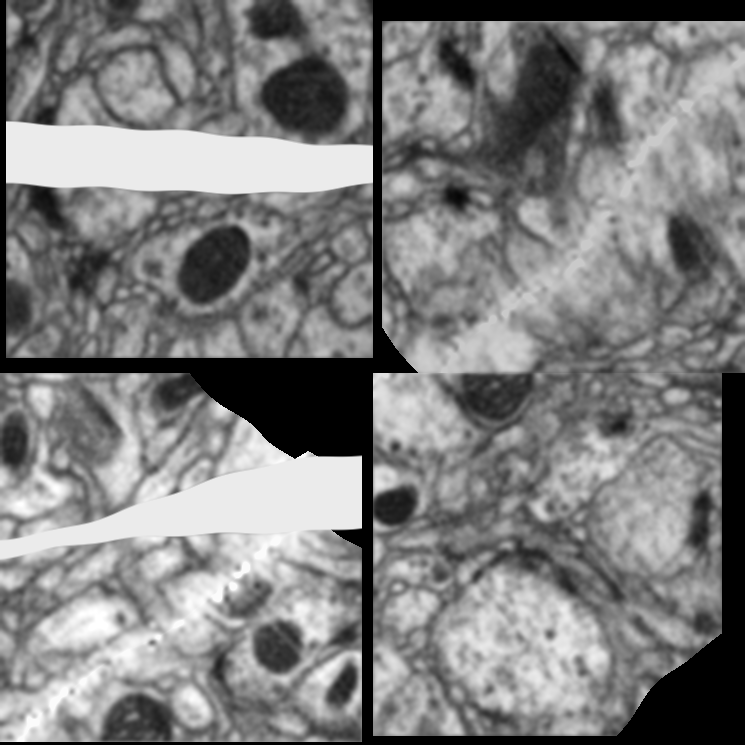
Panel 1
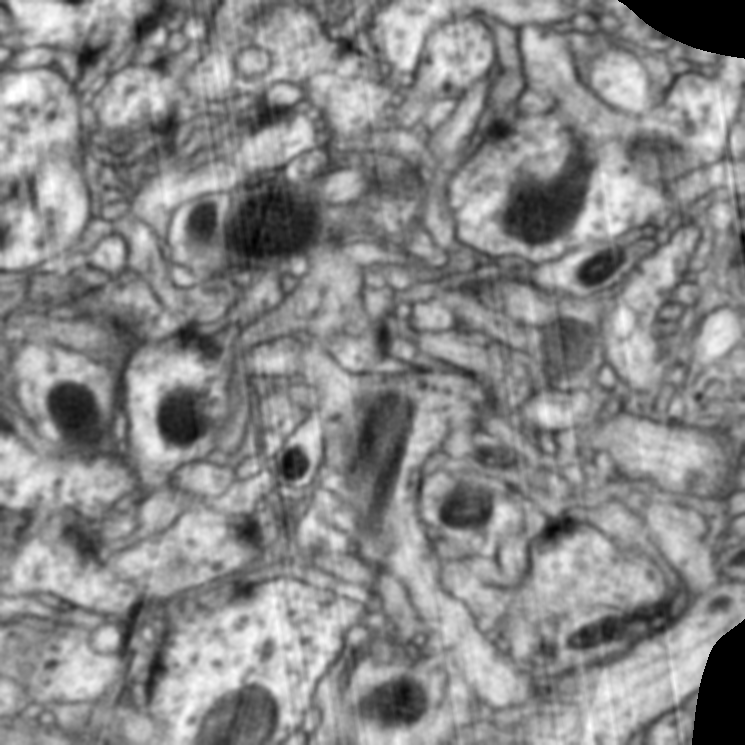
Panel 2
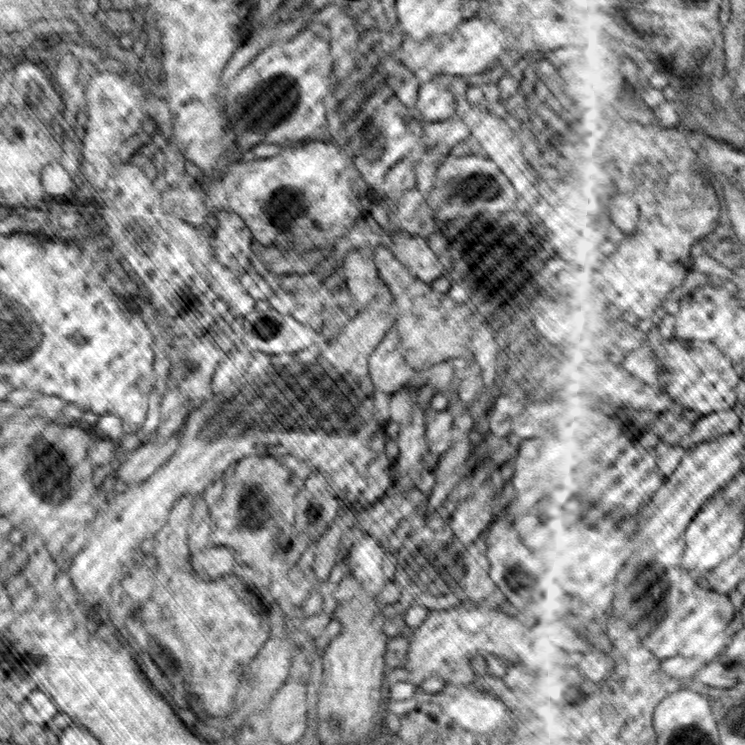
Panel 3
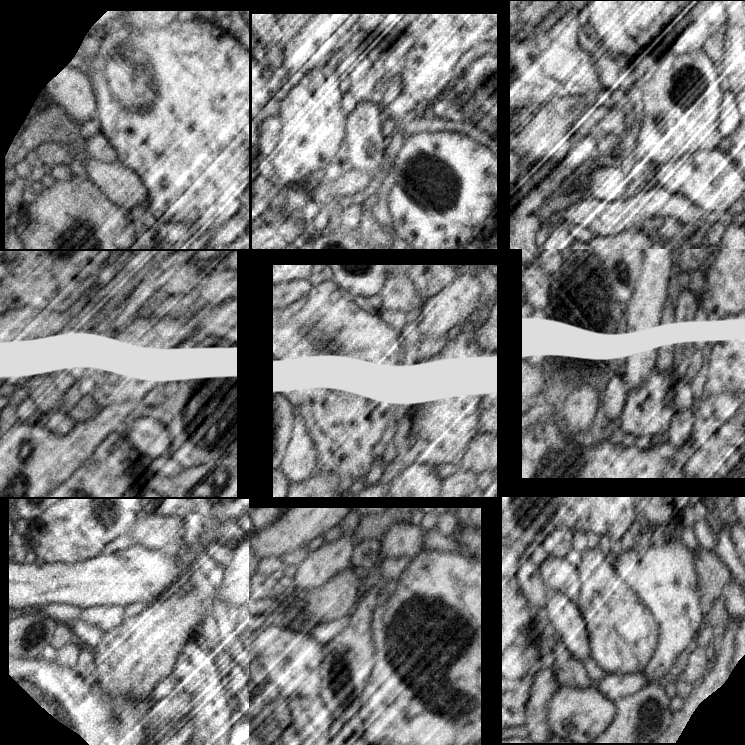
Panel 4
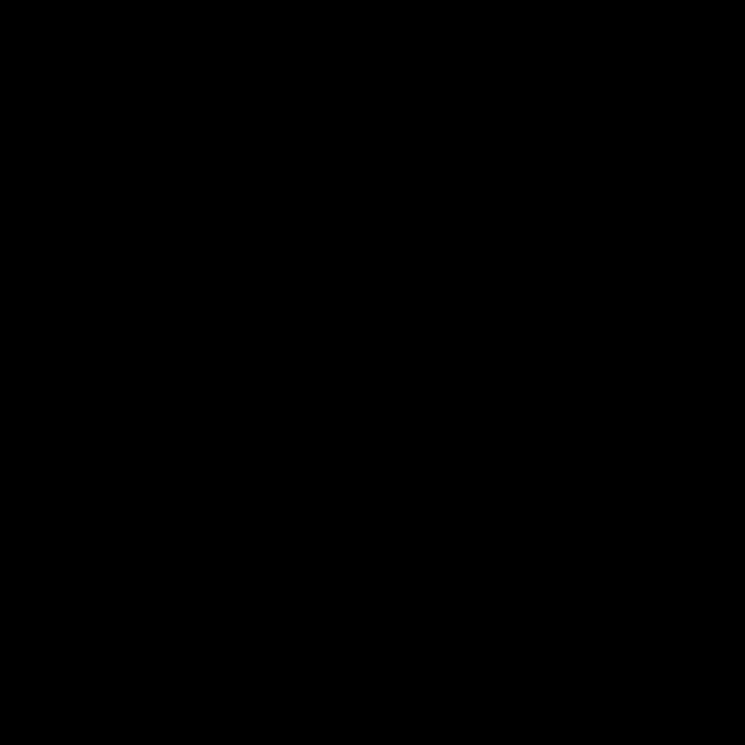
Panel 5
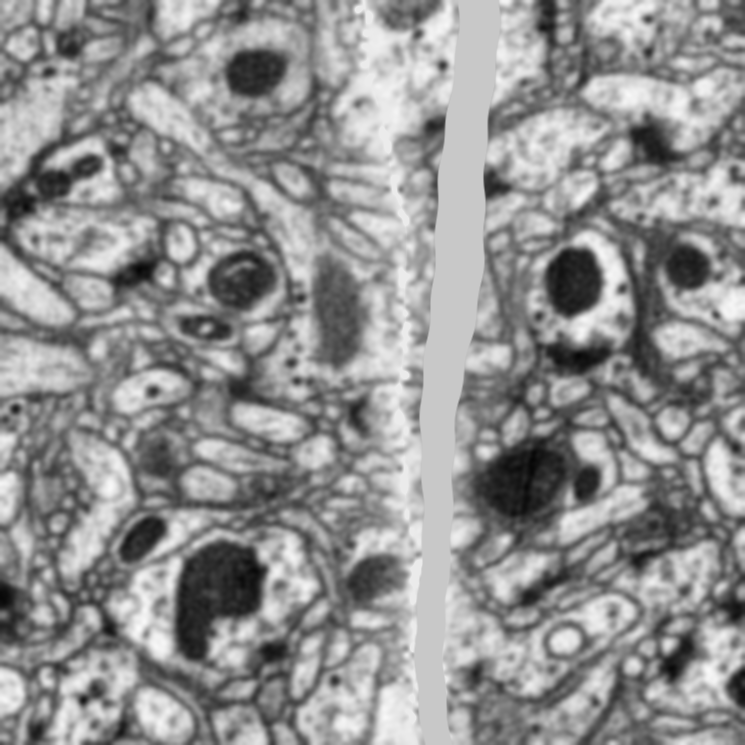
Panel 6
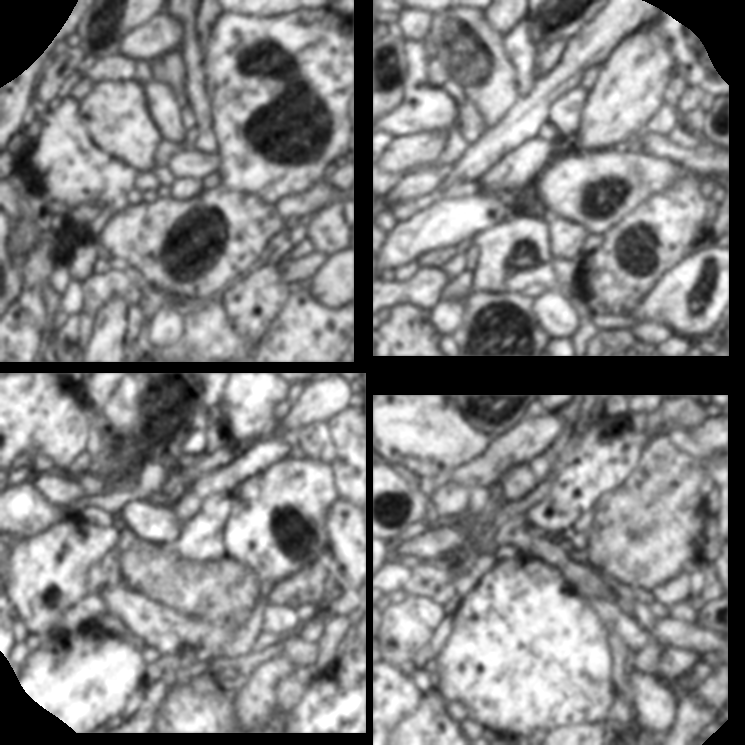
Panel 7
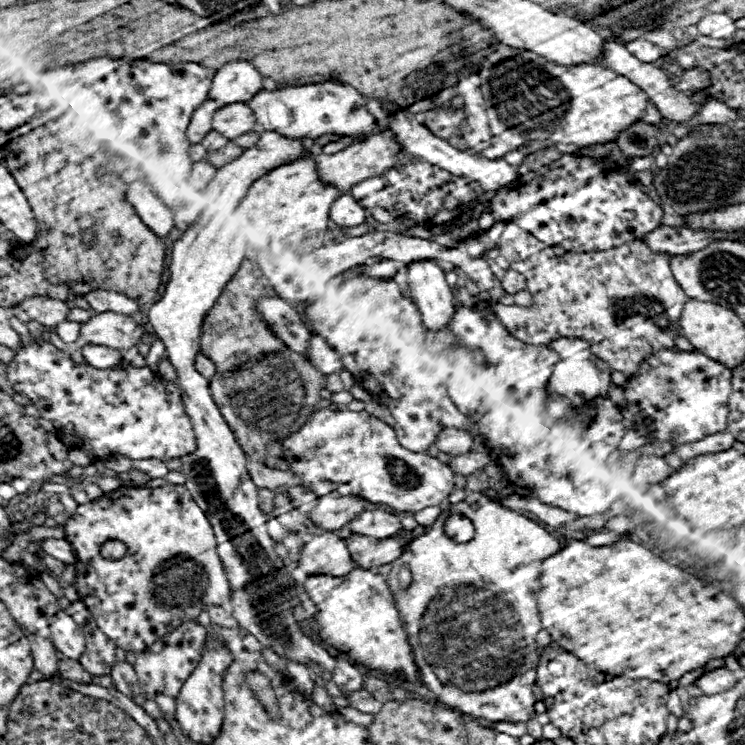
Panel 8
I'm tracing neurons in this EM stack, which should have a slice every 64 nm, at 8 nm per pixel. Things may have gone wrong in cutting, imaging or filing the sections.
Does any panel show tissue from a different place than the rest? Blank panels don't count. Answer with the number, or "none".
8

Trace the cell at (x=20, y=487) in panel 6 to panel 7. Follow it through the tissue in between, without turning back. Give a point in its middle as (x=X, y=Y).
(x=507, y=9)

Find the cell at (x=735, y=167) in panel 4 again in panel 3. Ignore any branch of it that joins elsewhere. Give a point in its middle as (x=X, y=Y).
(x=469, y=49)

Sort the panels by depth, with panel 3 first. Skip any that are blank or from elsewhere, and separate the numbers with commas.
3, 2, 6, 4, 7, 1

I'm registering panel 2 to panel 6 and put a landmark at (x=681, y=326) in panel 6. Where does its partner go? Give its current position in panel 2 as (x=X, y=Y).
(x=87, y=349)

